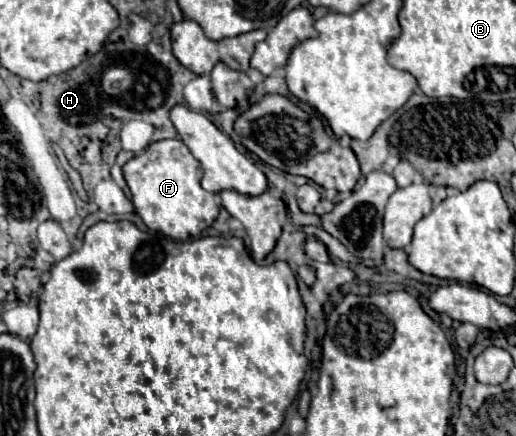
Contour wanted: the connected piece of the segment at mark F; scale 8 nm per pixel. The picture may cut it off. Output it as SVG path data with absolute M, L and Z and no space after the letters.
M178 138L152 142L140 156L130 158L122 166L122 172L132 194L134 210L150 230L162 232L174 240L188 240L188 236L200 236L200 232L206 230L218 216L220 204L216 194L206 192L200 186L200 162Z

